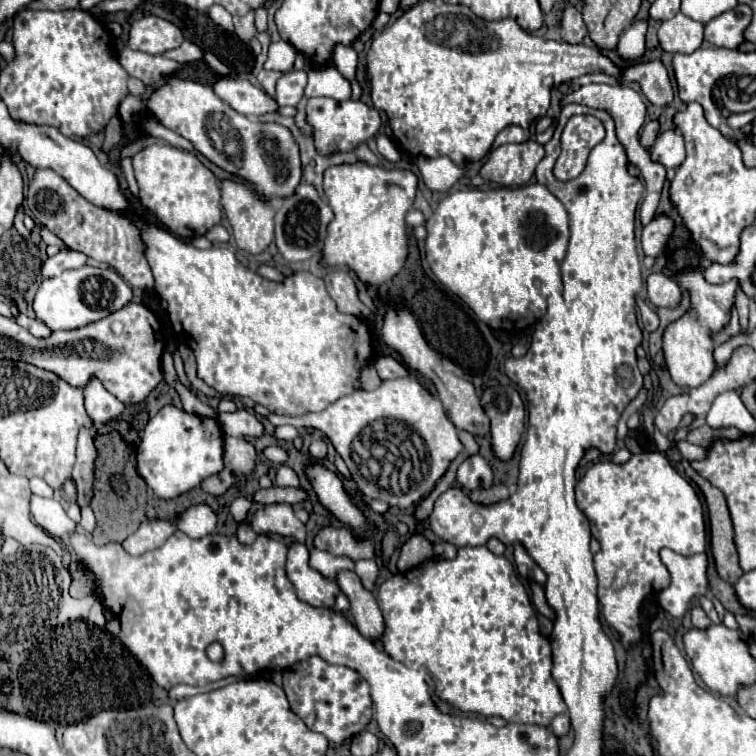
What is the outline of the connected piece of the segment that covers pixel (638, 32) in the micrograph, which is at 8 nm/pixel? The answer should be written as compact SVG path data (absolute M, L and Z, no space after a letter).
M634 21L628 29L624 29L624 33L618 39L618 55L622 59L630 59L630 61L638 61L642 59L646 47L644 47L644 39L646 39L646 29L648 29L648 21Z

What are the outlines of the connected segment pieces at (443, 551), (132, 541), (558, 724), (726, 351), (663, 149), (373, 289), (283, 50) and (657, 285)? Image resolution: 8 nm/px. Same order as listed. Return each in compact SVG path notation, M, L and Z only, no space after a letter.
M439 541L434 544L435 555L443 559L454 559L457 555L457 551L457 547L448 542Z
M148 519L122 545L124 545L124 549L130 555L142 555L146 551L152 551L152 549L160 547L174 531L176 531L176 523L174 521Z
M558 715L558 717L554 717L550 729L552 729L554 735L564 737L564 735L568 733L568 729L570 729L570 719L568 719L568 715Z
M732 337L730 341L726 341L726 343L722 343L722 345L716 347L716 363L718 363L718 367L726 365L726 361L730 359L732 351L734 351L738 345L740 345L740 337Z
M664 131L664 133L660 133L658 139L656 139L656 143L650 149L650 157L652 157L652 161L664 165L666 169L680 167L682 161L684 161L684 157L686 157L684 139L676 131Z
M364 161L332 165L324 171L324 195L334 211L322 247L322 265L350 267L368 285L368 295L376 299L378 287L398 275L408 259L406 213L418 189L418 177L406 169L382 169Z
M276 41L268 49L268 59L264 67L280 73L290 73L294 71L294 59L296 59L296 49L286 41Z
M652 273L646 279L646 291L648 291L648 299L656 307L676 307L682 295L680 287L662 273Z

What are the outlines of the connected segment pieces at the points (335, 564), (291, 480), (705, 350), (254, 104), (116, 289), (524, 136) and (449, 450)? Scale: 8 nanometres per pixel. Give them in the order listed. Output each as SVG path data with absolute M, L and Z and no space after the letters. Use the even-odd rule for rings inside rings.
M312 553L310 561L312 561L314 569L320 569L320 573L324 573L324 577L332 577L332 579L336 579L336 573L340 569L352 569L350 557L334 557L330 553Z
M281 465L276 473L276 484L281 487L298 488L300 486L299 477L287 465Z
M682 269L672 277L682 289L690 293L692 307L674 323L670 323L662 337L662 351L670 377L680 387L700 387L716 371L714 363L714 341L712 334L724 329L730 321L730 311L734 305L738 281L732 279L722 285L712 285L704 279L704 269Z
M220 79L214 85L214 93L232 109L252 119L258 119L266 113L278 113L280 109L274 97L246 79Z
M80 267L64 271L58 277L44 279L34 297L34 313L44 321L52 331L58 329L80 329L88 323L100 321L110 313L122 309L132 301L132 291L124 279L110 267Z
M510 125L508 129L500 131L500 135L498 135L496 141L494 141L494 147L500 147L500 145L504 145L504 143L524 143L524 141L528 141L530 137L532 137L532 133L530 133L528 129L520 129L520 127L516 127L516 125Z
M416 373L382 381L374 391L358 389L320 413L306 413L302 417L270 415L275 426L289 424L298 429L313 427L322 431L346 461L360 491L370 499L382 499L400 509L414 505L430 493L462 451L458 429L448 421L440 399L420 385ZM416 433L428 451L416 451Z

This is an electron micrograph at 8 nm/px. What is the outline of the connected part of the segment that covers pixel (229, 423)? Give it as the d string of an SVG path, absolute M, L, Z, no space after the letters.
M240 409L236 413L220 413L218 421L226 435L236 435L236 437L244 437L244 435L262 437L264 435L262 421L246 409Z

